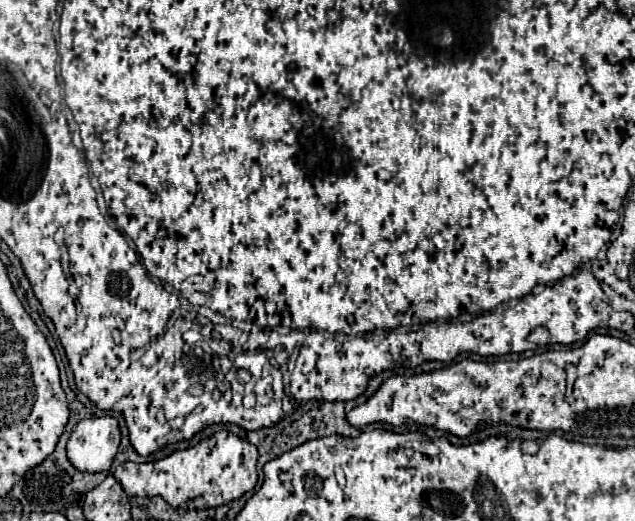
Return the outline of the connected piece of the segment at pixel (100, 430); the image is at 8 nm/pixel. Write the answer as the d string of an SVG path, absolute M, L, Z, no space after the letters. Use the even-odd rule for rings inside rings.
M112 415L80 421L68 441L68 459L86 473L108 471L120 447L118 419Z

